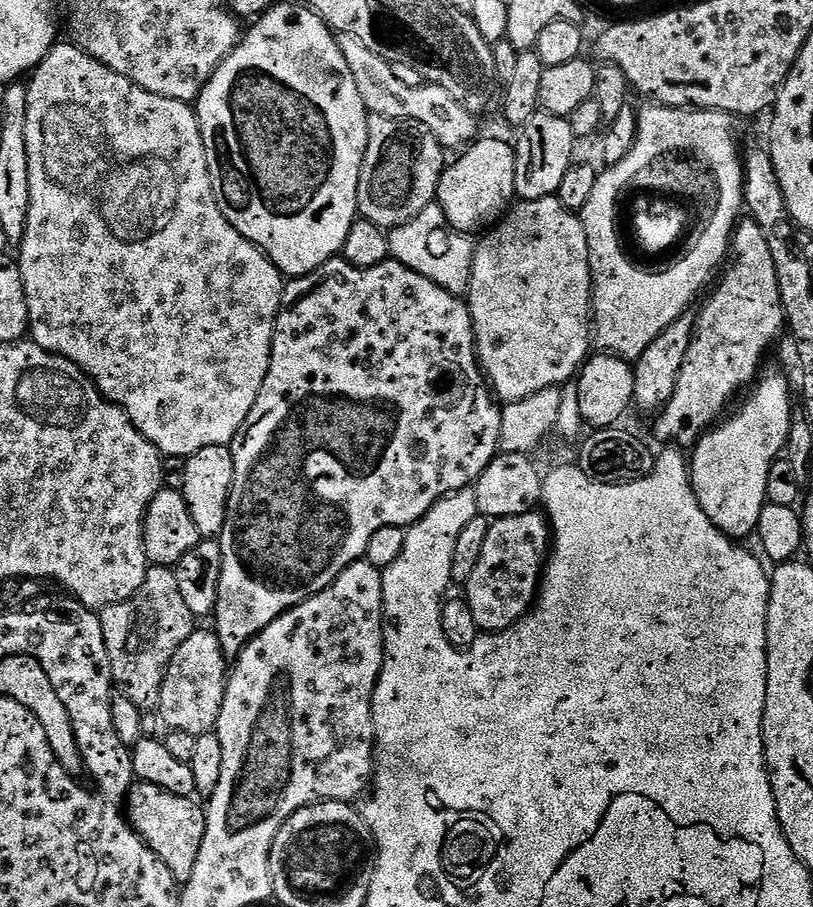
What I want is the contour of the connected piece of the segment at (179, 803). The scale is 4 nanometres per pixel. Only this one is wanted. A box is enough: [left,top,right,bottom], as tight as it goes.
[126,782,208,886]

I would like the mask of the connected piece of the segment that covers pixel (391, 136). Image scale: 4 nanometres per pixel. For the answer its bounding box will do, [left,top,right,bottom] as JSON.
[358,115,446,230]

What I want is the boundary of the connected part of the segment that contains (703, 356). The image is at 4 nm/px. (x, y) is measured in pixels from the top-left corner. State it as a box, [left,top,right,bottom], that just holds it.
[655,218,786,446]

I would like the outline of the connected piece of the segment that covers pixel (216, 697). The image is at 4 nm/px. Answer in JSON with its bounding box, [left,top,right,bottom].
[158,630,230,737]

